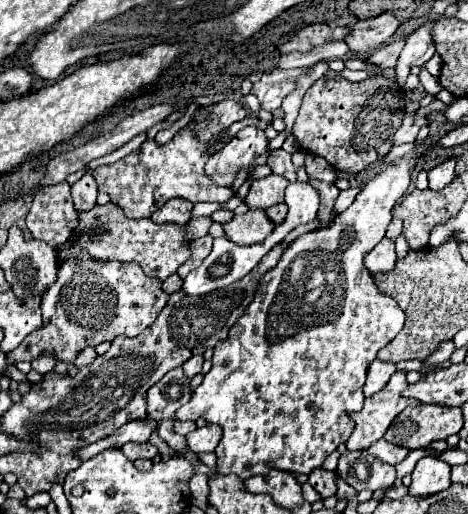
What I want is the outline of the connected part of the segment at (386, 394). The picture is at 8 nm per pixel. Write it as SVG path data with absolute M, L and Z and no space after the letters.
M396 372L388 384L376 392L374 396L364 400L362 410L350 412L350 418L354 420L354 432L350 434L346 448L348 450L366 450L370 444L378 442L392 420L406 408L406 406L418 406L412 398L402 398L402 390L408 386L404 372Z

